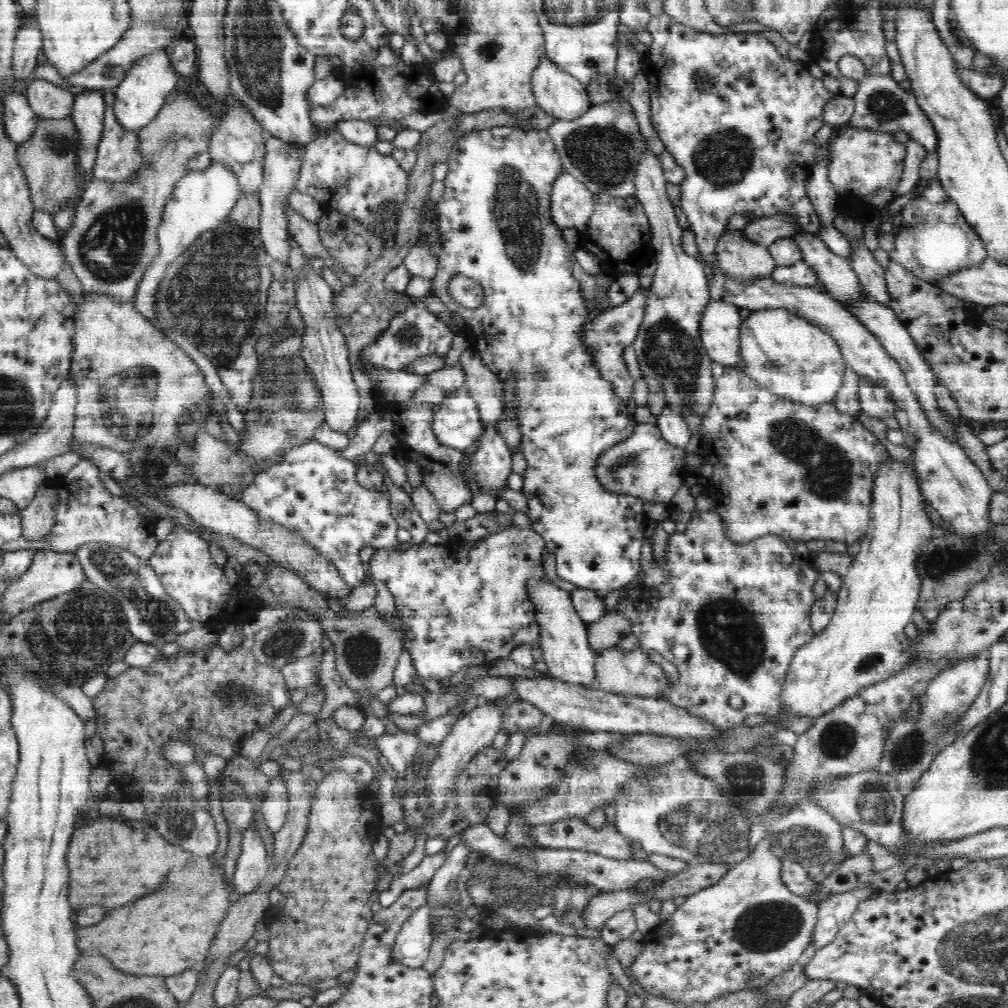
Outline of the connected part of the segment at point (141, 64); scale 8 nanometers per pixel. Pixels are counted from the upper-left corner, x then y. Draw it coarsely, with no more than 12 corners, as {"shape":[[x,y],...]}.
{"shape":[[165,48],[115,89],[117,121],[139,131],[176,92]]}

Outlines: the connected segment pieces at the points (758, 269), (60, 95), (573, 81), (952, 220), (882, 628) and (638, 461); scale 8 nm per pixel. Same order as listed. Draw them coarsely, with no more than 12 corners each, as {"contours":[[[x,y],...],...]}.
{"contours":[[[742,230],[716,243],[720,270],[753,280],[777,268],[766,245]],[[34,80],[25,94],[38,117],[72,114],[75,96]],[[546,54],[531,81],[535,104],[557,120],[590,108],[584,85]],[[937,174],[900,214],[890,262],[936,285],[988,259]],[[911,459],[875,476],[832,620],[782,706],[827,715],[909,664],[916,556],[942,536]],[[654,422],[599,456],[610,492],[670,507],[685,484],[684,448]]]}

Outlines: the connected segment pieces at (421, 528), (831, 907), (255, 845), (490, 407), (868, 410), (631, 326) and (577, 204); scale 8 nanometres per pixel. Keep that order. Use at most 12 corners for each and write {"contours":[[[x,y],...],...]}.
{"contours":[[[371,465],[382,474],[390,491],[392,516],[412,535],[414,545],[424,543],[428,524],[411,496],[392,484],[384,466]],[[874,887],[832,894],[818,904],[816,951],[831,944]],[[255,828],[241,837],[235,897],[256,891],[270,869]],[[472,346],[462,352],[465,388],[483,426],[504,412],[502,383]],[[859,376],[861,412],[894,418],[896,404],[888,391]],[[648,289],[594,312],[584,343],[617,397],[634,379],[622,352],[644,319]],[[569,172],[553,181],[551,214],[560,229],[586,227],[594,194]]]}

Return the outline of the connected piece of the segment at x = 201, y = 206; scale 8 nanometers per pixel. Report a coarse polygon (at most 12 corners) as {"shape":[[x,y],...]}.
{"shape":[[230,165],[190,170],[168,198],[160,254],[134,308],[157,328],[164,272],[242,197]]}

